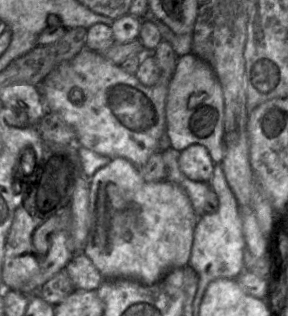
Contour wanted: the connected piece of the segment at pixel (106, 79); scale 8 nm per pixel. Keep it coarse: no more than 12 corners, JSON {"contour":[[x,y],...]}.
{"contour":[[84,48],[36,87],[78,146],[141,167],[170,79]]}

